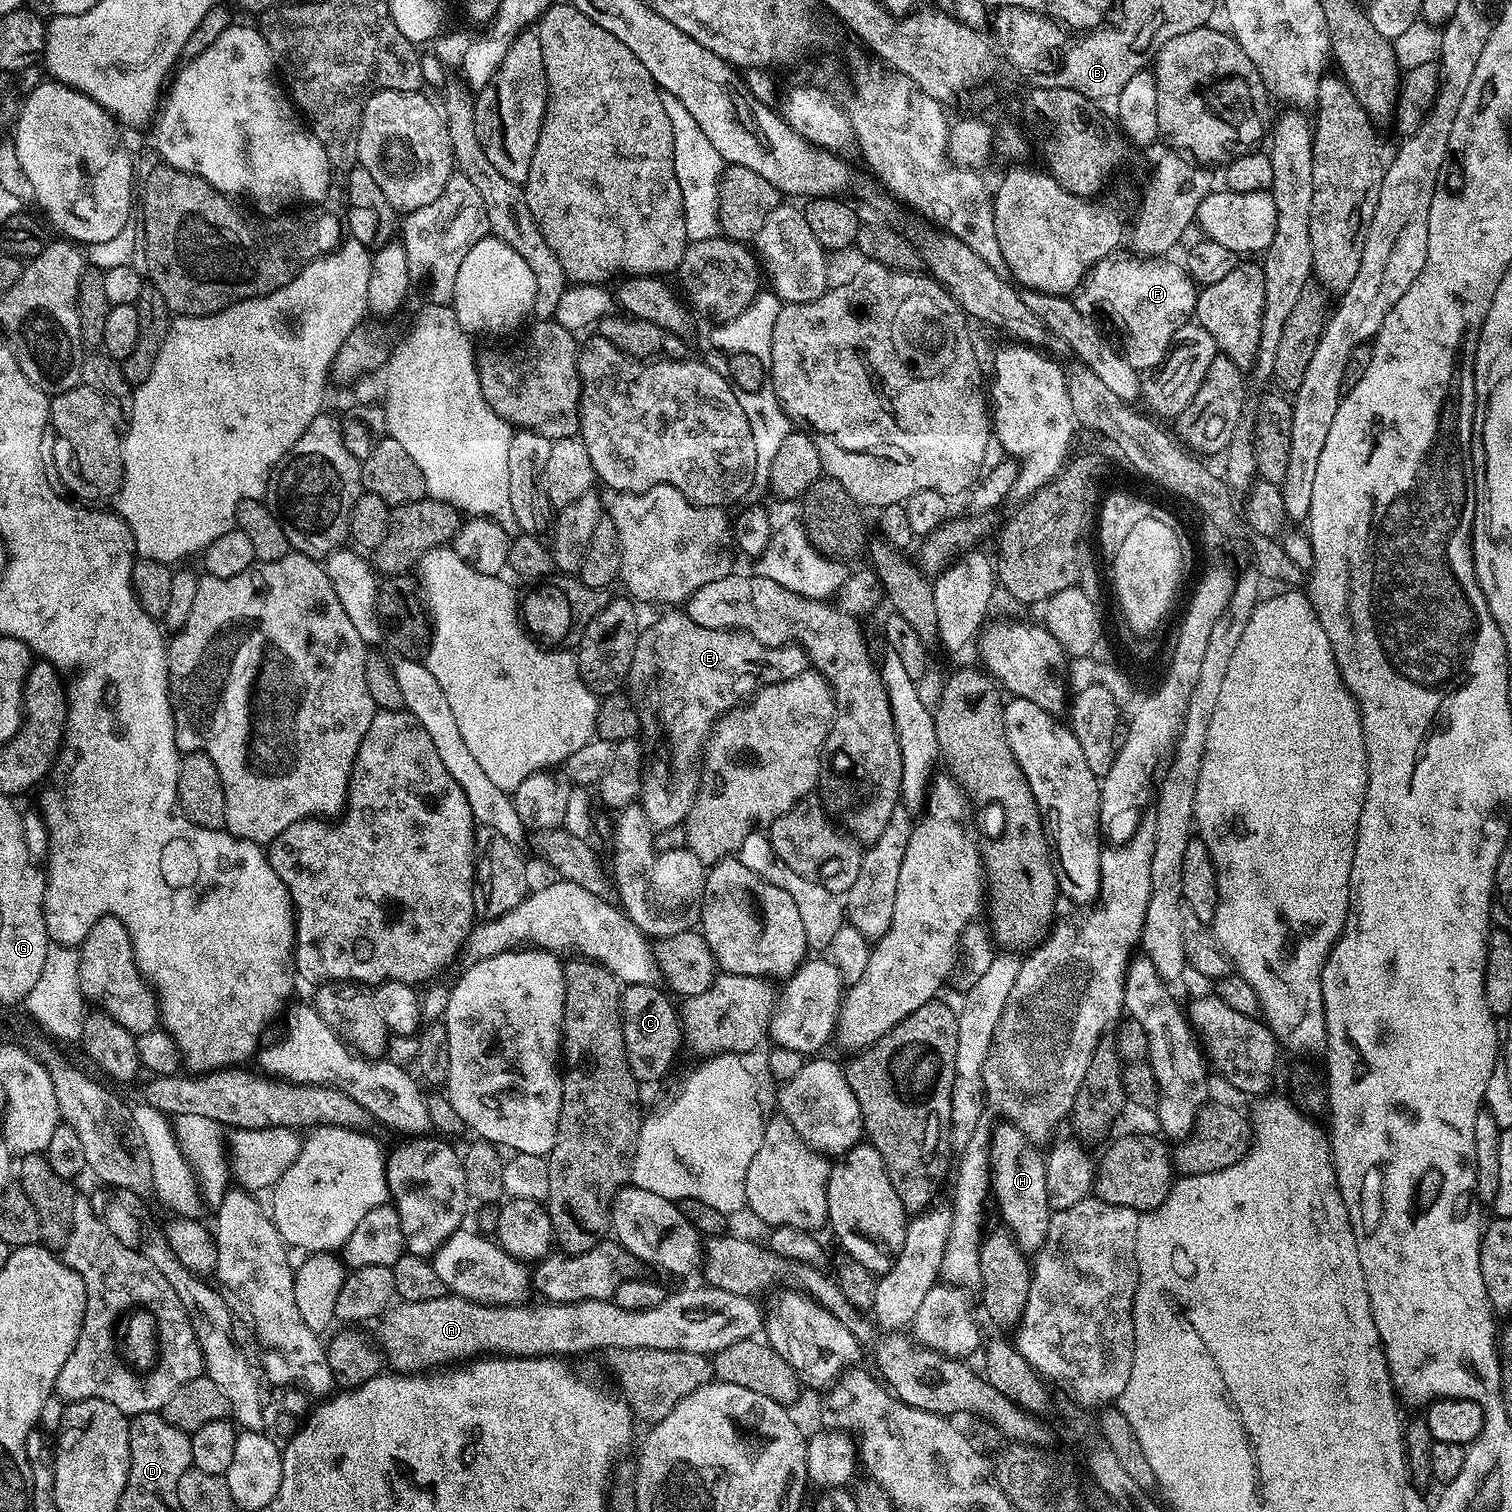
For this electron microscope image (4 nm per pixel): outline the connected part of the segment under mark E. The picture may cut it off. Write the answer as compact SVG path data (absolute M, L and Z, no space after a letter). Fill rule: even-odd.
M687 611L665 612L668 613L658 617L649 628L647 625L641 631L634 646L634 658L630 662L626 681L627 687L632 687L631 695L639 701L642 708L644 703L643 711L648 711L653 722L664 731L668 748L672 751L672 768L676 771L672 780L660 772L654 773L652 777L649 775L638 797L640 809L646 814L654 830L676 828L679 824L681 827L687 821L700 787L700 769L697 765L701 763L704 745L718 721L727 716L733 708L743 705L755 696L761 688L777 684L786 678L794 678L809 667L808 654L798 644L779 644L771 648L755 640L748 632L698 626L698 622L689 618Z

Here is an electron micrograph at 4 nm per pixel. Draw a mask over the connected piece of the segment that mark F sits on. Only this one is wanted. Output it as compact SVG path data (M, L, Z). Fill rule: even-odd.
M1113 254L1104 260L1099 260L1084 277L1083 283L1074 296L1074 303L1081 312L1093 314L1101 312L1112 319L1112 324L1124 335L1124 348L1122 355L1128 359L1130 366L1144 374L1151 369L1159 367L1166 355L1166 342L1172 335L1193 319L1196 310L1197 285L1191 276L1178 263L1171 264L1168 258L1141 258L1135 254L1120 256Z

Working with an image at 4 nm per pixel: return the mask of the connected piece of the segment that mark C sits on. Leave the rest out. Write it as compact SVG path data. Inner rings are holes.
M627 985L620 994L620 1017L624 1049L630 1070L641 1085L660 1080L672 1068L676 1055L682 1049L682 1016L672 1005L671 995L663 996L657 985Z

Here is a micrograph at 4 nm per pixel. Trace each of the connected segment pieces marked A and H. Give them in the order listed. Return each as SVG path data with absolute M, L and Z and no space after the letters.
M684 1288L681 1292L669 1291L668 1297L650 1310L622 1310L615 1299L579 1300L573 1304L551 1302L525 1302L522 1304L479 1304L464 1297L449 1294L442 1298L430 1298L430 1302L400 1302L389 1307L380 1324L378 1344L385 1361L393 1364L400 1374L424 1374L441 1366L452 1366L469 1358L480 1358L485 1354L501 1356L554 1356L576 1358L583 1352L595 1348L629 1348L638 1350L682 1350L708 1356L721 1352L734 1342L751 1340L761 1331L762 1308L753 1297L730 1294L721 1288Z
M1003 1122L990 1132L990 1188L994 1200L1000 1203L1000 1212L1004 1215L1007 1229L1016 1239L1016 1244L1026 1254L1035 1253L1046 1236L1046 1230L1052 1221L1052 1209L1049 1208L1046 1196L1046 1166L1045 1153L1035 1148L1033 1141L1021 1128L1011 1122Z

